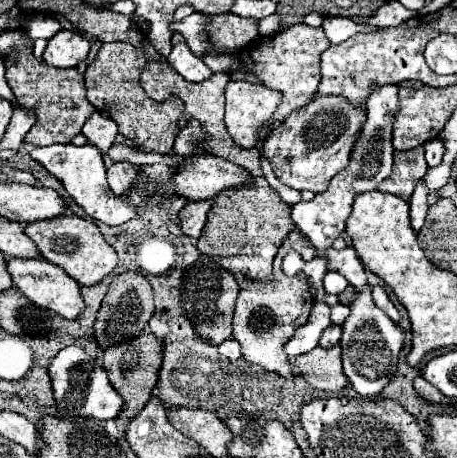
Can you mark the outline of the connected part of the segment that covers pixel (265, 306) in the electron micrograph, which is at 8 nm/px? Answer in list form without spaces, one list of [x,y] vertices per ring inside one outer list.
[[[291,231],[289,237],[279,247],[279,253],[273,261],[273,275],[271,281],[255,281],[245,277],[243,287],[239,291],[237,309],[233,317],[233,337],[239,341],[243,349],[243,357],[249,363],[259,363],[265,369],[271,369],[279,373],[281,377],[293,377],[287,355],[283,351],[283,345],[293,337],[295,329],[305,325],[313,307],[313,297],[309,293],[309,281],[305,273],[297,273],[293,277],[287,277],[281,269],[281,261],[289,251],[297,251],[305,261],[313,259],[313,247],[299,237],[297,231]]]

